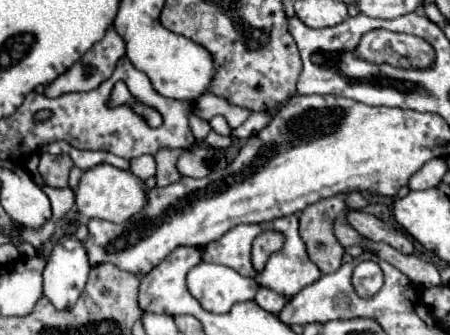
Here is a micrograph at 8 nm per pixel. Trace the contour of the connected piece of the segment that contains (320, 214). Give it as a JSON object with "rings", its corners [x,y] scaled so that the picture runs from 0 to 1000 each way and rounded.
{"rings":[[[764,579],[698,603],[667,639],[667,710],[680,728],[689,776],[716,818],[733,818],[760,788],[764,734],[742,699],[742,657],[756,633],[769,633]]]}

